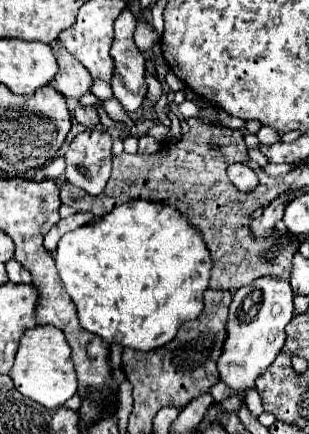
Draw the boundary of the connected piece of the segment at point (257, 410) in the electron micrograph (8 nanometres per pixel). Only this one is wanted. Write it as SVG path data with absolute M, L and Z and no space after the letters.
M251 390L251 392L247 394L247 408L249 408L249 412L251 412L255 418L259 418L259 416L263 414L261 396L259 396L259 392L257 392L257 390Z

